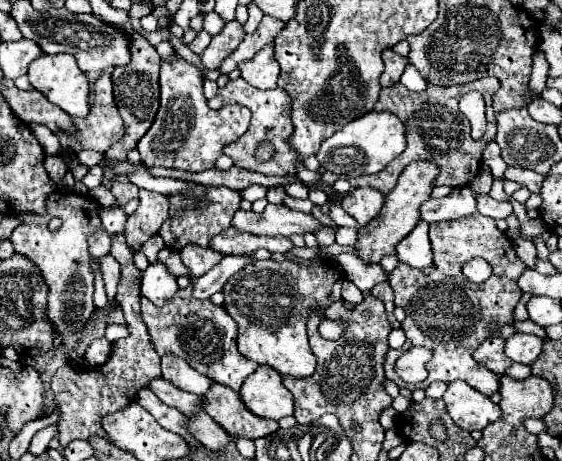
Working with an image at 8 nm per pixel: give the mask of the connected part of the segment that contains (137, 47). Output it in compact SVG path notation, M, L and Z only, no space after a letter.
M125 24L123 28L129 32L129 36L133 36L133 62L129 62L127 66L115 68L113 92L115 92L115 100L117 100L117 108L121 112L121 118L127 124L127 134L125 134L125 140L113 144L105 152L105 158L109 158L109 160L125 160L129 150L133 150L137 146L137 142L143 138L143 134L151 128L153 118L159 108L159 84L157 84L159 56L157 56L157 50L139 32L135 32L131 24Z

